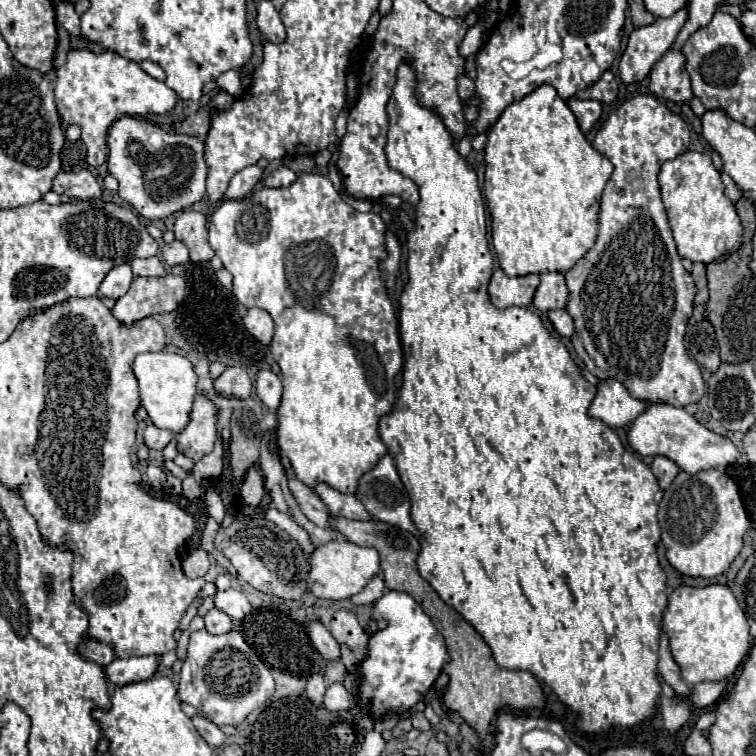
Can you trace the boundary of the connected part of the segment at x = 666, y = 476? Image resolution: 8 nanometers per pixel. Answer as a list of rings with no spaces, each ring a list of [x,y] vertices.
[[[656,456],[650,468],[652,468],[652,474],[656,476],[662,490],[666,490],[672,484],[672,480],[676,478],[676,474],[680,472],[680,468],[672,460],[668,460],[664,456]]]

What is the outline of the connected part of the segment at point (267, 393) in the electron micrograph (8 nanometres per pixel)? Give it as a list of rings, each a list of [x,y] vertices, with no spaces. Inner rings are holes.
[[[262,370],[262,374],[256,374],[256,394],[270,412],[278,412],[282,402],[280,378],[270,370]]]

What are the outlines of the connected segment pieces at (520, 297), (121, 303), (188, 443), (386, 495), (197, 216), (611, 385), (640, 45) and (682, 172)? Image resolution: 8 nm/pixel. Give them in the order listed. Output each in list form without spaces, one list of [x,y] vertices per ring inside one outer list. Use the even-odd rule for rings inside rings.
[[[500,268],[494,270],[488,294],[490,302],[496,308],[508,308],[508,306],[528,306],[532,302],[534,290],[540,284],[538,274],[526,274],[518,278],[506,276]]]
[[[182,276],[134,278],[130,290],[116,300],[112,314],[118,322],[132,324],[146,316],[172,312],[184,300],[184,288],[186,280]]]
[[[198,394],[188,426],[176,436],[178,452],[188,456],[192,462],[198,462],[212,452],[216,438],[216,406],[204,394]]]
[[[384,454],[378,464],[368,470],[360,480],[358,480],[358,492],[356,492],[356,498],[366,506],[368,514],[374,518],[374,520],[380,520],[380,522],[386,522],[386,524],[392,524],[392,526],[398,526],[398,528],[404,528],[406,532],[414,534],[416,538],[420,536],[412,518],[410,518],[410,496],[398,476],[398,470],[396,470],[396,464],[394,464],[394,458],[392,454]]]
[[[184,212],[176,218],[174,224],[174,236],[176,240],[184,242],[190,252],[190,260],[194,264],[208,262],[214,252],[208,244],[208,228],[206,228],[206,218],[200,212]]]
[[[606,378],[600,380],[596,396],[588,408],[588,416],[602,420],[610,428],[628,426],[640,412],[646,410],[646,402],[640,402],[628,394],[624,384],[618,380]]]
[[[676,12],[676,16],[656,20],[648,28],[638,28],[630,34],[628,46],[620,60],[620,78],[624,84],[642,82],[652,66],[670,50],[676,34],[682,30],[688,12]]]
[[[688,150],[678,158],[664,162],[658,174],[658,184],[674,234],[674,242],[682,258],[710,264],[740,248],[740,218],[734,210],[734,204],[724,196],[720,172],[714,168],[710,154]]]

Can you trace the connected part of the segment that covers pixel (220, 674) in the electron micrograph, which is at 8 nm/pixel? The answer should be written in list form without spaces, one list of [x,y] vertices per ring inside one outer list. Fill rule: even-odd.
[[[206,630],[192,632],[188,654],[180,670],[178,698],[182,702],[202,710],[218,726],[238,726],[252,710],[262,706],[272,696],[272,692],[274,680],[270,670],[244,642],[240,632],[230,630],[220,636],[212,636]]]

